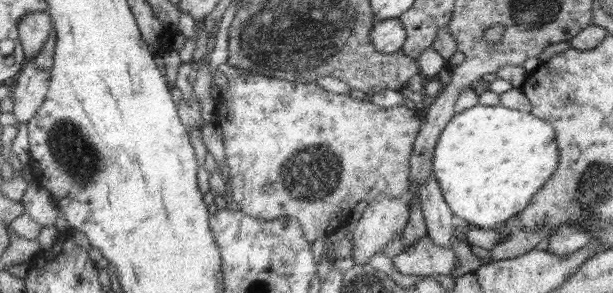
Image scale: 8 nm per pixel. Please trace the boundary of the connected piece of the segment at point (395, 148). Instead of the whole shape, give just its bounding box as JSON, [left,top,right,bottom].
[213,74,422,240]

